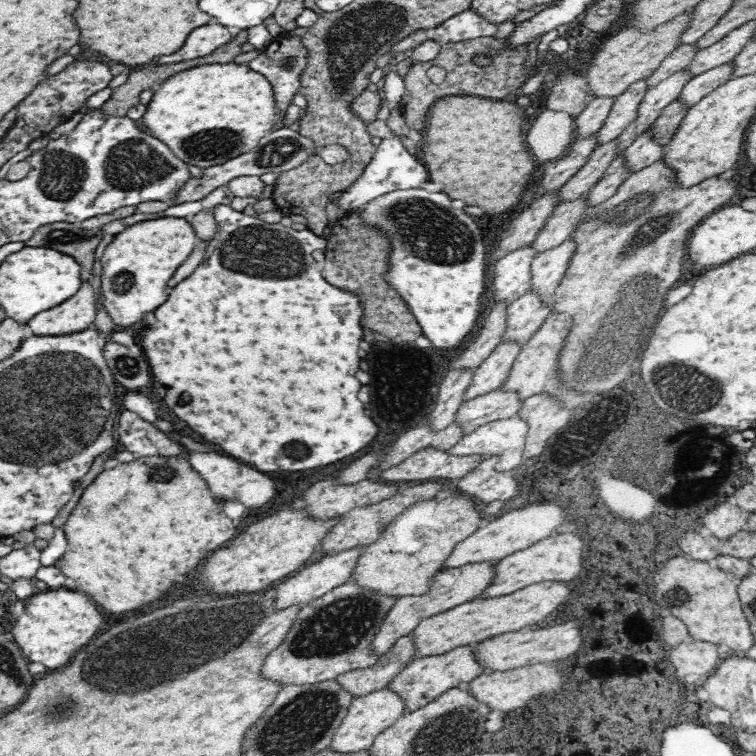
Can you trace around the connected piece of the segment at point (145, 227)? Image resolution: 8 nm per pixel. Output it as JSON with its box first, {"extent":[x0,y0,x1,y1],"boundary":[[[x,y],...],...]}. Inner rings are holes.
{"extent":[101,216,198,329],"boundary":[[[177,216],[142,220],[115,234],[101,257],[103,307],[111,319],[124,329],[140,322],[144,314],[154,312],[162,302],[166,302],[168,292],[160,290],[168,286],[172,274],[186,256],[192,254],[196,244],[198,239],[192,223]]]}

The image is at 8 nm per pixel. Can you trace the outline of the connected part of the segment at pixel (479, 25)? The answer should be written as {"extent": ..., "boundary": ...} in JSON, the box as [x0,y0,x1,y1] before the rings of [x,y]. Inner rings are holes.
{"extent":[427,8,498,42],"boundary":[[[470,8],[451,16],[436,28],[427,31],[427,38],[438,42],[460,42],[482,36],[495,35],[498,24],[490,22],[477,10]]]}

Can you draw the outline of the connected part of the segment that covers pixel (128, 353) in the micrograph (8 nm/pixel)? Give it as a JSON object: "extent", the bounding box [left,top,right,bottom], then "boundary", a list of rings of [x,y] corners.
{"extent":[103,341,150,391],"boundary":[[[106,341],[103,355],[117,385],[124,386],[126,390],[138,391],[150,382],[148,360],[144,358],[140,345],[124,346]]]}

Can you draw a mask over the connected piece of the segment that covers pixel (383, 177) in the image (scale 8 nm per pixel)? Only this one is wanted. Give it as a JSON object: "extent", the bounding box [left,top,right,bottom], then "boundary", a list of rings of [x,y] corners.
{"extent":[339,136,428,210],"boundary":[[[391,136],[383,139],[382,143],[375,149],[374,156],[367,164],[365,172],[354,181],[345,191],[341,193],[339,204],[344,210],[358,208],[370,200],[382,194],[406,188],[422,188],[428,182],[428,172],[422,164],[418,164],[416,155],[412,155],[398,138]]]}

